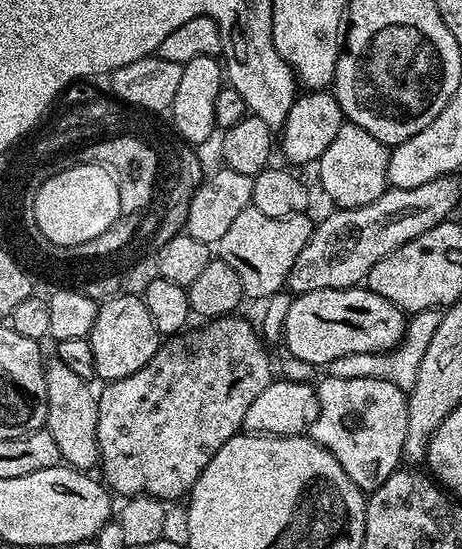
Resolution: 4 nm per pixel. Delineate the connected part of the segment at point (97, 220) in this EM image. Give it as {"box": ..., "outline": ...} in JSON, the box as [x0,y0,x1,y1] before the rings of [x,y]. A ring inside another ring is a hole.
{"box":[36,163,120,247],"outline":[[[101,163],[76,164],[74,168],[64,169],[49,176],[36,193],[36,224],[40,227],[40,233],[58,246],[72,247],[90,242],[92,237],[108,229],[120,215],[118,182]]]}

